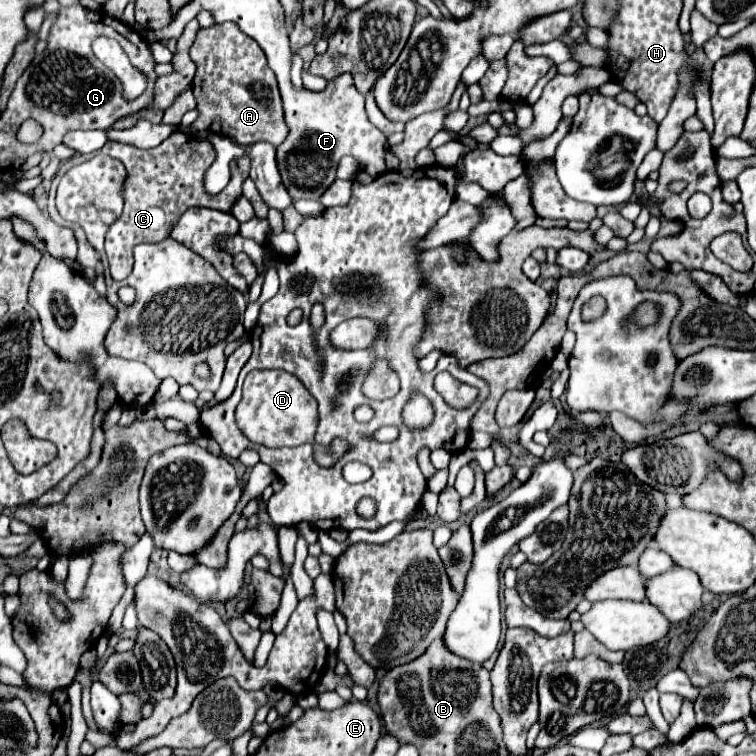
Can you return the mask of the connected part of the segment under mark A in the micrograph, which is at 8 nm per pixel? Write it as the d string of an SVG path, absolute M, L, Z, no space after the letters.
M235 23L213 25L199 29L191 45L191 59L197 65L193 95L197 99L199 117L193 123L195 129L221 133L241 147L257 141L278 146L287 139L289 129L285 125L277 81L257 41L239 31Z

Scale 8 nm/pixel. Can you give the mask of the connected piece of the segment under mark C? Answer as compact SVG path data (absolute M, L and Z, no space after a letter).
M173 131L165 143L153 149L137 149L123 143L105 143L101 153L119 159L127 169L125 179L125 207L121 217L109 225L105 235L105 253L109 259L111 277L121 281L129 275L133 267L133 247L139 243L159 243L169 237L171 229L179 217L191 207L209 207L219 211L231 211L231 205L241 197L241 183L249 177L249 157L243 155L231 161L231 181L217 193L209 195L203 187L203 175L207 167L215 161L215 151L211 143L195 139L191 133Z

